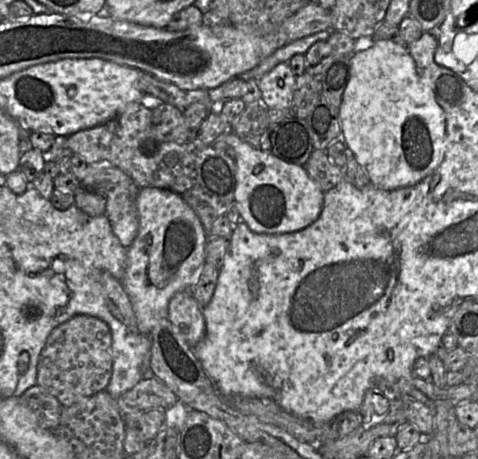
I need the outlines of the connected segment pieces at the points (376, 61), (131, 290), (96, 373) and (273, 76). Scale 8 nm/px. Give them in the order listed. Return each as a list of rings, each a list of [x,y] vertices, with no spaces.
[[[385,40],[376,41],[368,49],[354,52],[351,55],[350,66],[350,78],[344,90],[342,104],[339,108],[339,118],[342,128],[341,139],[350,150],[350,153],[354,155],[363,167],[373,187],[384,191],[393,191],[418,185],[436,172],[444,159],[447,147],[447,127],[444,110],[437,103],[432,89],[419,74],[412,56],[404,45]]]
[[[142,188],[136,200],[139,231],[128,249],[128,263],[120,280],[128,294],[137,320],[138,333],[149,336],[159,320],[168,316],[168,304],[173,295],[190,291],[205,263],[205,248],[209,239],[194,210],[177,193],[157,188]]]
[[[76,315],[48,337],[38,365],[37,385],[64,407],[106,389],[112,375],[112,336],[100,318]]]
[[[289,63],[278,64],[258,81],[262,94],[261,103],[268,109],[288,110],[295,84],[296,76]]]

